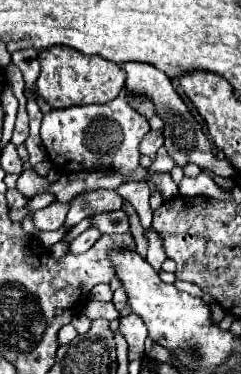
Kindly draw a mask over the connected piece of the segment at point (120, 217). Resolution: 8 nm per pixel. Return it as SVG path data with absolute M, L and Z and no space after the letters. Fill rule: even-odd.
M105 211L99 215L91 215L91 223L101 233L129 233L129 217L125 211Z

